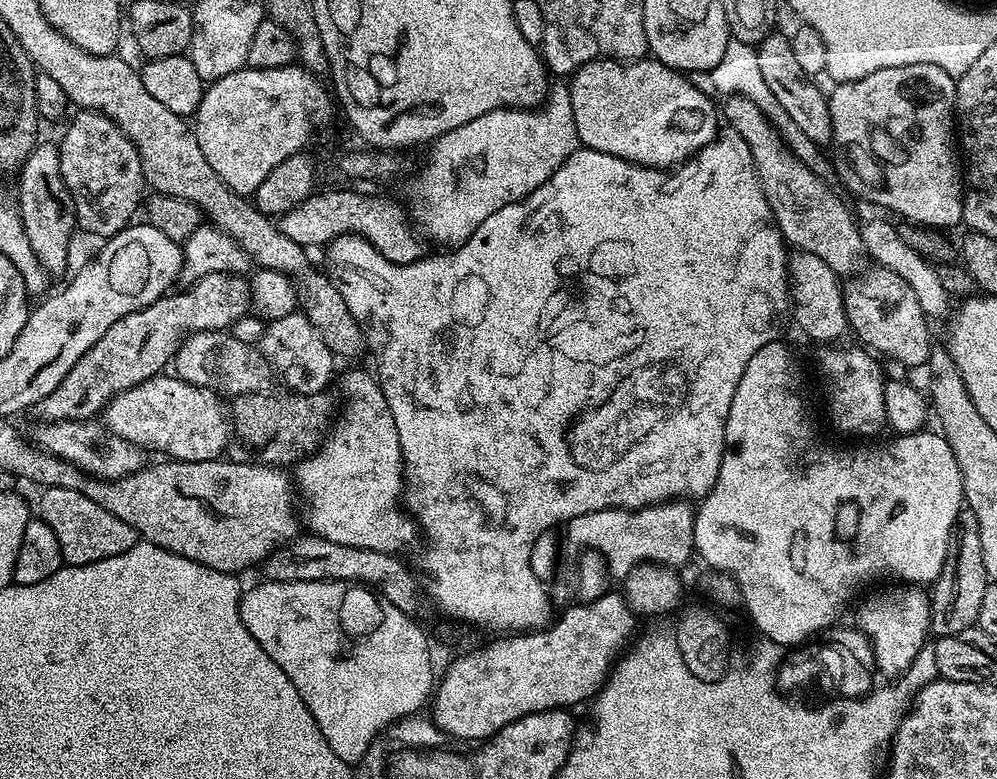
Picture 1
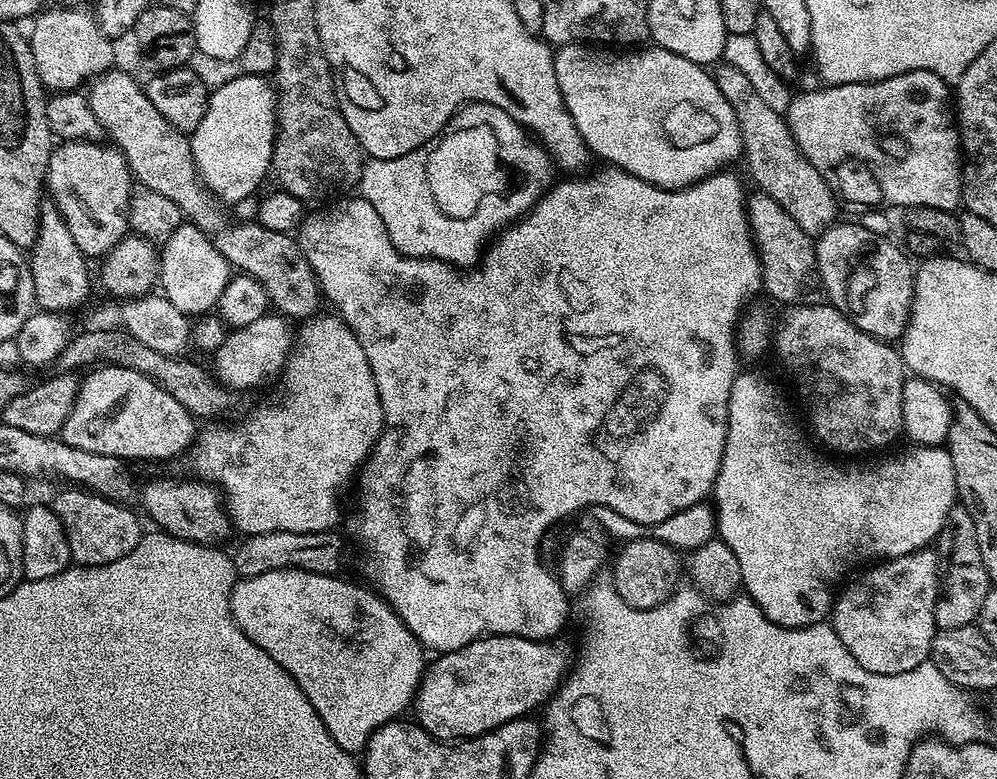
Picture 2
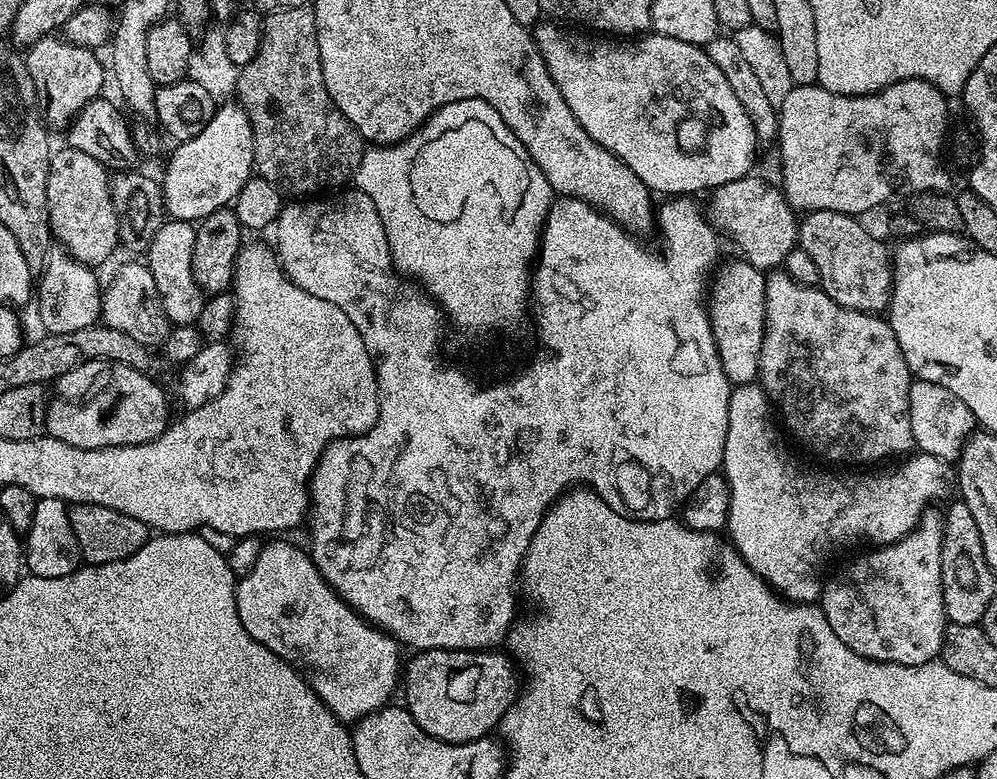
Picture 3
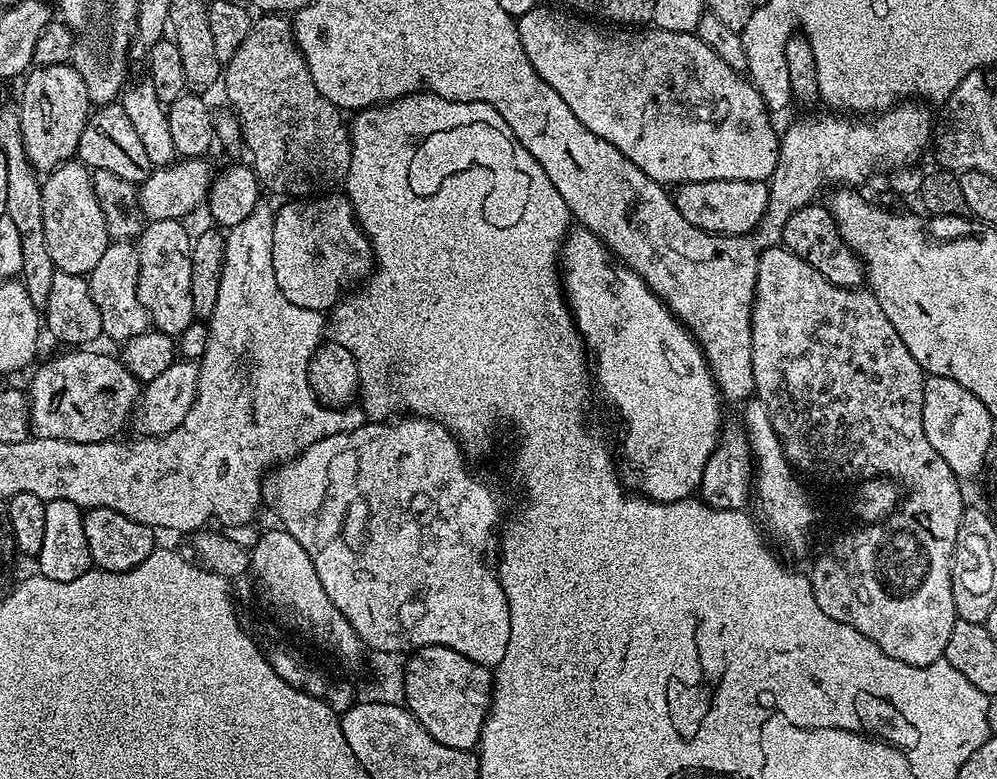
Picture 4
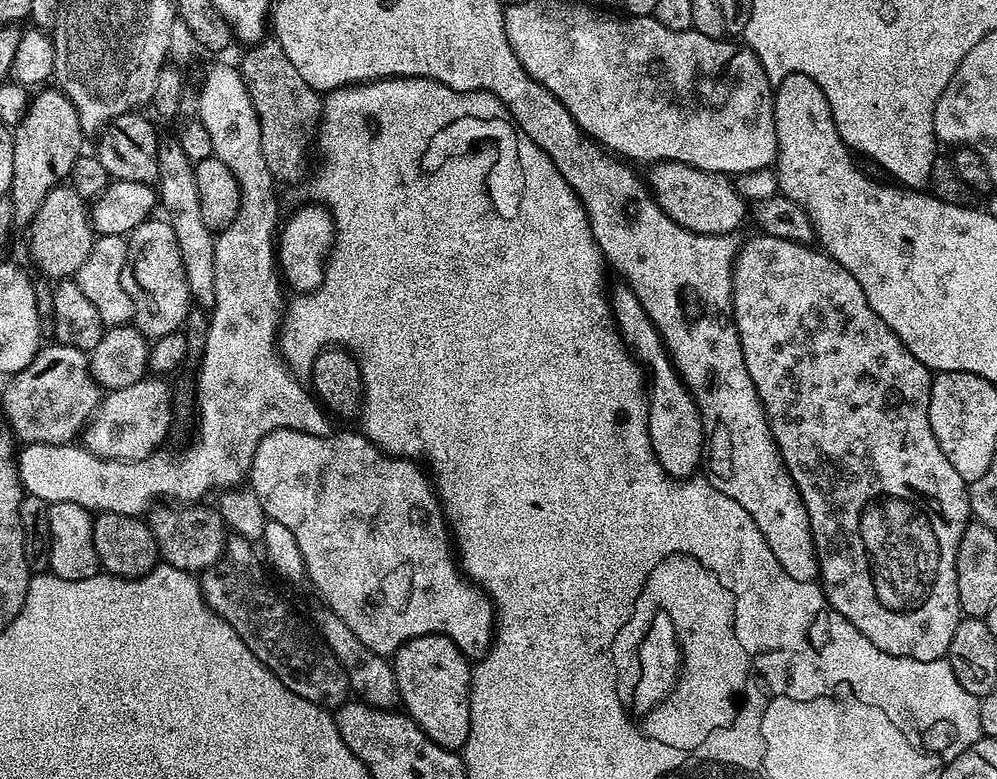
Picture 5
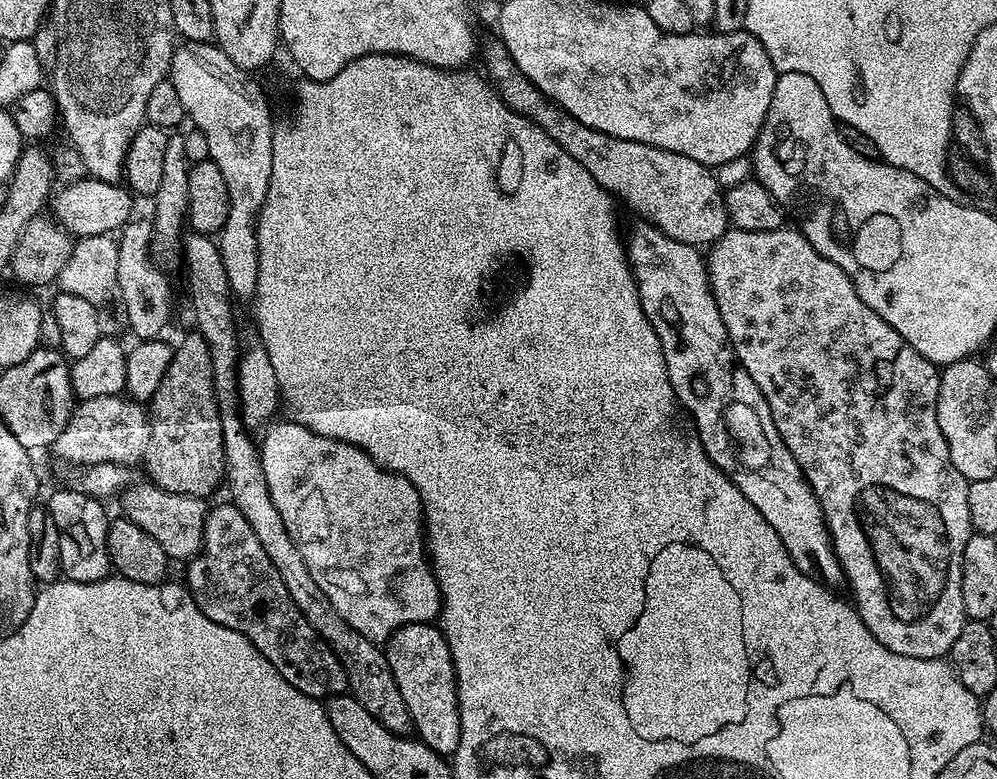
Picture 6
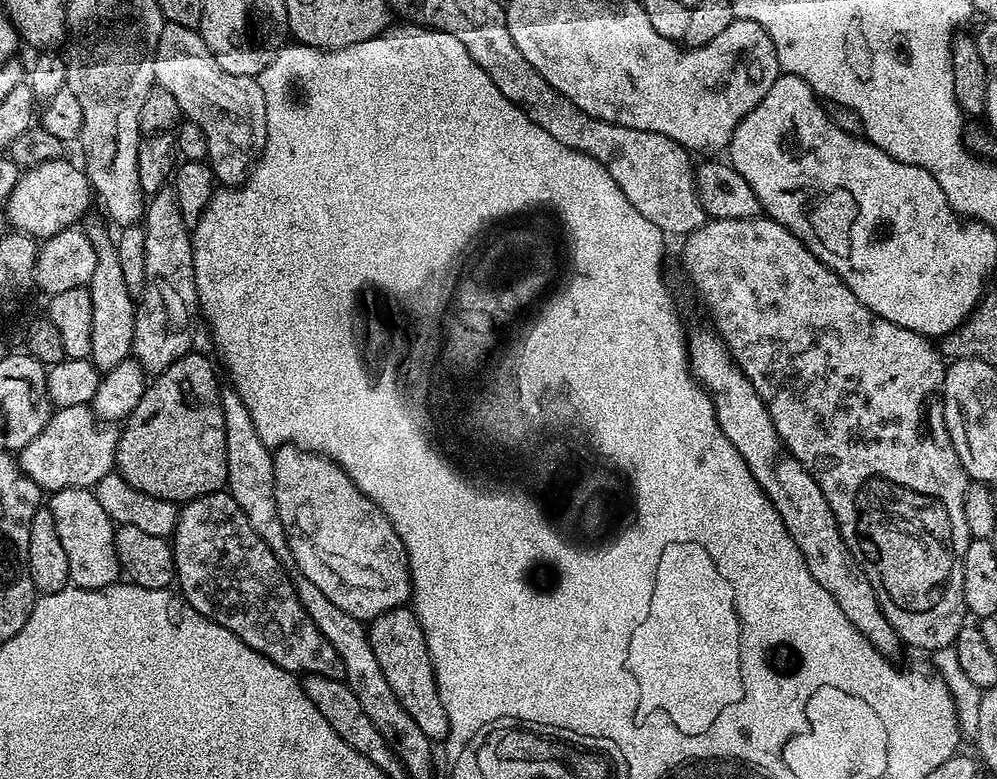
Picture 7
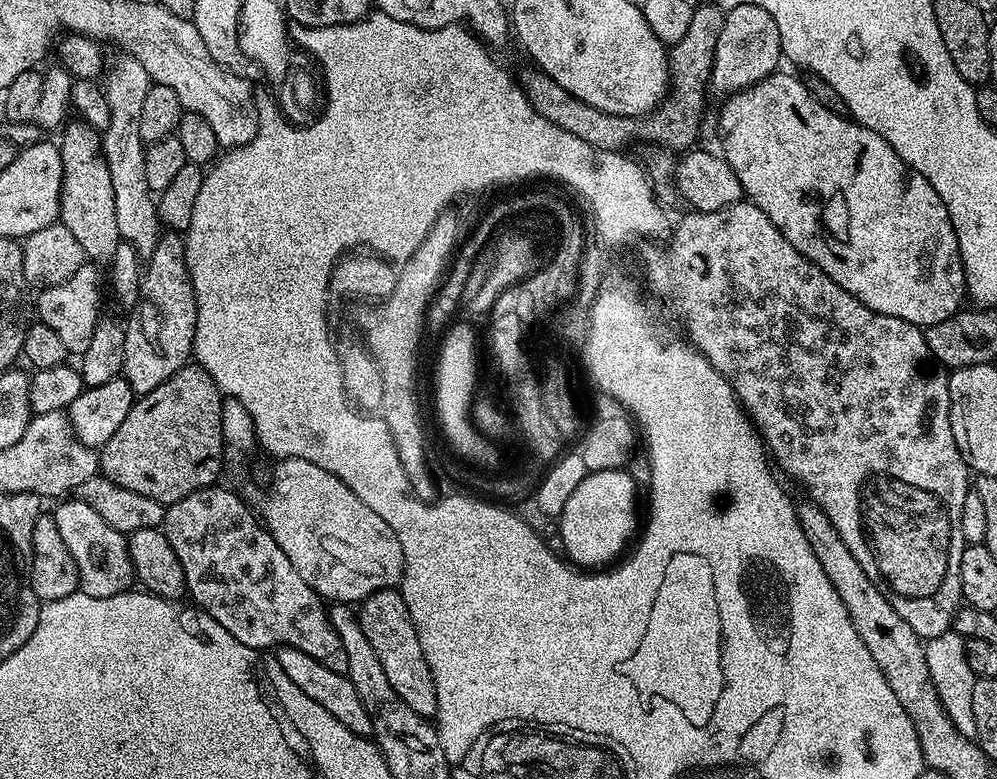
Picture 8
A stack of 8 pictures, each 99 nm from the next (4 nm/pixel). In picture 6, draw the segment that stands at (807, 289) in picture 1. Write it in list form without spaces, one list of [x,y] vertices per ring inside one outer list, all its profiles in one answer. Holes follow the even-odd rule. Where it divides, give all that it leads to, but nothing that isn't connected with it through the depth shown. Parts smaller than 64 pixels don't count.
[[[493,42],[493,44],[486,45],[485,48],[483,45],[482,56],[483,52],[485,68],[483,71],[496,91],[499,92],[500,99],[509,108],[513,108],[518,115],[537,124],[547,136],[554,138],[554,142],[558,146],[562,146],[562,150],[566,150],[566,154],[570,154],[570,158],[574,158],[574,162],[578,162],[584,167],[621,205],[623,205],[622,203],[629,204],[640,215],[637,217],[641,221],[662,230],[662,234],[674,238],[674,242],[686,242],[697,246],[711,246],[718,238],[722,238],[724,232],[728,231],[730,221],[724,205],[725,189],[720,188],[715,174],[712,173],[715,171],[709,165],[694,162],[694,158],[686,158],[686,154],[674,154],[674,150],[662,150],[658,146],[650,146],[646,142],[630,142],[626,138],[614,138],[602,134],[598,130],[592,130],[590,126],[582,126],[569,112],[565,112],[563,108],[558,107],[554,101],[540,92],[538,86],[534,86],[534,82],[530,82],[530,78],[526,78],[526,74],[522,74],[522,70],[518,70],[514,58],[510,58],[504,44]]]

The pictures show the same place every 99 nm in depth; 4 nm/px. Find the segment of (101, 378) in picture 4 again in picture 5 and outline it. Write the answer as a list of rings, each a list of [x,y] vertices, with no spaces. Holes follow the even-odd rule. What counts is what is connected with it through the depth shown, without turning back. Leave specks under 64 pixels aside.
[[[48,342],[40,348],[36,357],[30,362],[25,369],[21,372],[13,375],[8,385],[4,388],[4,416],[8,419],[8,424],[11,435],[15,437],[17,441],[23,442],[24,444],[71,444],[83,433],[84,429],[87,428],[89,420],[92,419],[92,415],[96,413],[96,408],[99,407],[102,401],[102,389],[99,384],[96,383],[96,379],[92,376],[92,371],[88,368],[90,361],[89,353],[78,350],[74,346],[66,346],[65,344],[58,344],[55,342]]]

